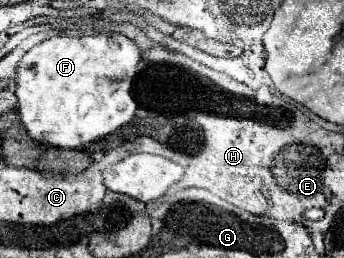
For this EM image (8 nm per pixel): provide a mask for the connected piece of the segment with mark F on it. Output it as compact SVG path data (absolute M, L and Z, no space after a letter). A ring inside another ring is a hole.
M94 33L82 37L56 35L36 45L22 57L16 75L18 111L28 135L60 149L80 149L82 145L102 139L104 135L130 123L138 109L138 103L132 97L132 83L140 61L142 51L122 33Z

